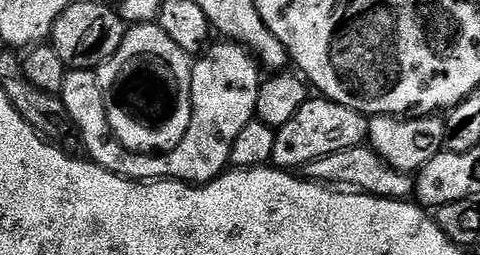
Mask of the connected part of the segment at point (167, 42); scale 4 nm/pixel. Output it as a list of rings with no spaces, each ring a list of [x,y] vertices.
[[[157,22],[139,23],[126,32],[120,49],[111,59],[99,63],[96,68],[100,93],[104,97],[104,109],[115,137],[130,151],[139,153],[165,153],[171,151],[188,133],[192,121],[192,66],[191,56],[168,33],[161,31]]]

